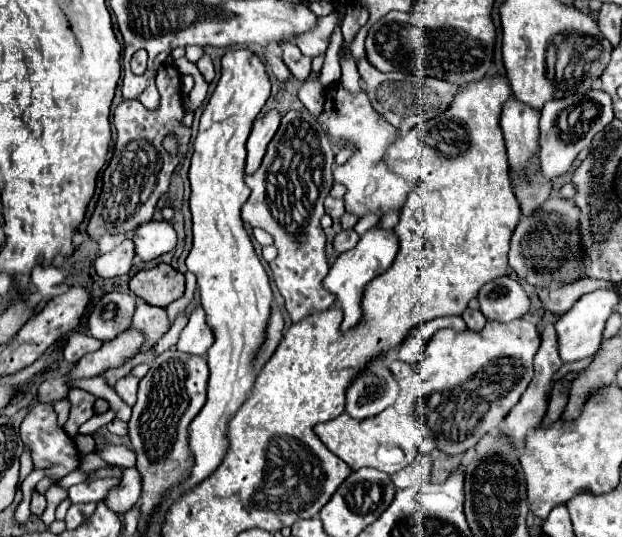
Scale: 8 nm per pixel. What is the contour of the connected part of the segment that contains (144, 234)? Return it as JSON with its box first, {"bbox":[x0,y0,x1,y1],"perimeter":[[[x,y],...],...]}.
{"bbox":[133,220,177,262],"perimeter":[[[151,220],[135,230],[133,242],[135,242],[135,254],[141,260],[149,262],[173,250],[177,244],[177,234],[167,220]]]}

